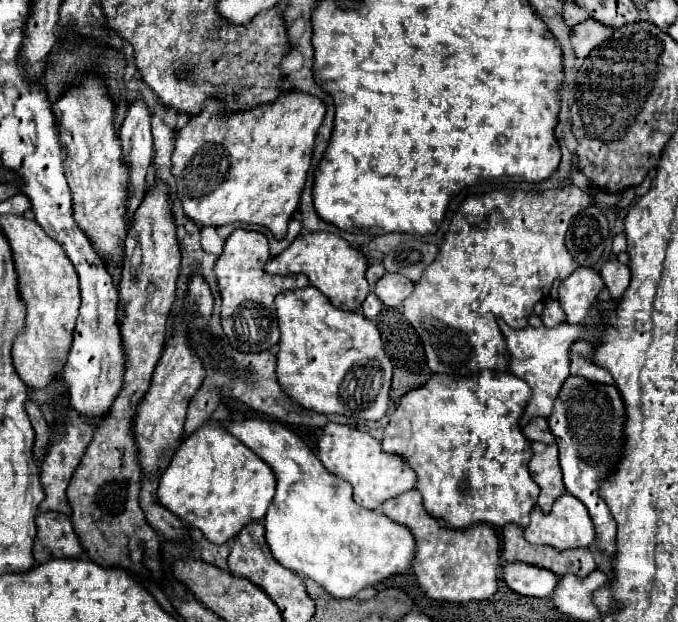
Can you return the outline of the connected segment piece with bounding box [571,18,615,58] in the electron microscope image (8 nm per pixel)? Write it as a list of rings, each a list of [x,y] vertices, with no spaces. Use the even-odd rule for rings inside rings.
[[[593,18],[573,26],[573,32],[571,32],[571,42],[575,46],[575,52],[577,56],[589,56],[589,52],[593,52],[599,44],[603,44],[605,40],[609,40],[609,36],[613,36],[615,28],[609,28]]]

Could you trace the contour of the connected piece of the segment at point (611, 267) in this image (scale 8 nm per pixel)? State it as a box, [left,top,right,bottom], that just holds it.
[601,262,631,300]

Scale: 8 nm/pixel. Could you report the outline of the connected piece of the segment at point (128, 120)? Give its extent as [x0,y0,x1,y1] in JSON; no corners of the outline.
[119,98,153,218]

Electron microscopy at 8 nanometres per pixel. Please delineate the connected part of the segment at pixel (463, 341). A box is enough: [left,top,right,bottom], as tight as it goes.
[403,184,591,376]

